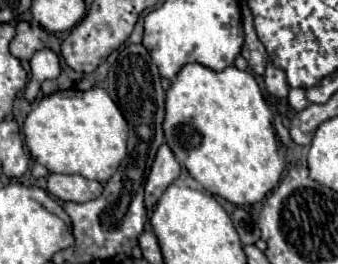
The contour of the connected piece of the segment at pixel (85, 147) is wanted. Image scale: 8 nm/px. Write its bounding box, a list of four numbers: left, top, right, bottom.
[23,87,129,183]

